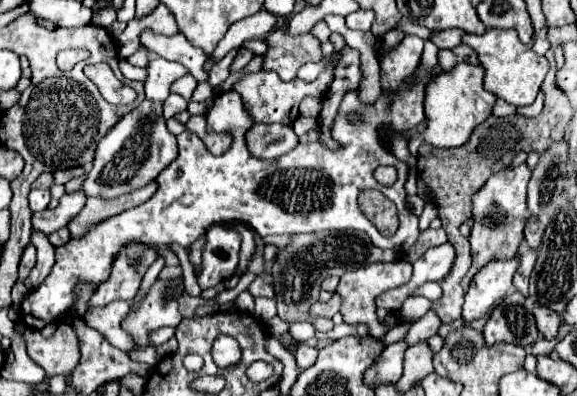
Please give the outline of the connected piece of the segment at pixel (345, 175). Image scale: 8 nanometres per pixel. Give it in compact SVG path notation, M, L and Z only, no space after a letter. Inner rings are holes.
M406 35L404 41L380 59L382 73L382 95L374 107L364 107L356 93L348 93L340 105L340 115L332 131L332 139L340 145L338 151L324 147L320 141L298 145L292 153L278 159L258 159L248 151L246 133L254 125L252 115L246 111L242 97L236 91L226 91L214 97L212 107L206 113L208 131L234 131L232 147L220 157L212 155L204 141L184 131L178 139L178 157L160 173L156 179L158 189L150 201L140 207L128 209L108 221L96 225L82 239L72 239L56 249L56 263L50 275L42 281L36 291L30 291L20 305L22 321L32 329L42 329L52 323L60 313L72 307L72 289L78 281L94 281L100 285L110 273L112 257L120 251L126 241L142 241L152 247L164 247L172 241L182 247L190 247L200 239L214 223L248 223L258 235L280 235L280 233L316 233L316 231L338 231L356 229L368 233L378 249L394 249L404 255L418 239L418 217L406 209L404 181L408 177L408 165L398 161L382 141L382 125L392 125L398 133L416 127L424 119L424 87L428 79L440 73L440 67L418 83L408 83L408 77L418 69L424 41L414 35ZM350 111L362 113L362 123L358 127L346 123ZM378 165L392 165L398 171L396 181L386 187L374 179L374 169ZM362 189L378 189L398 207L400 227L396 235L384 237L360 211L356 199Z

